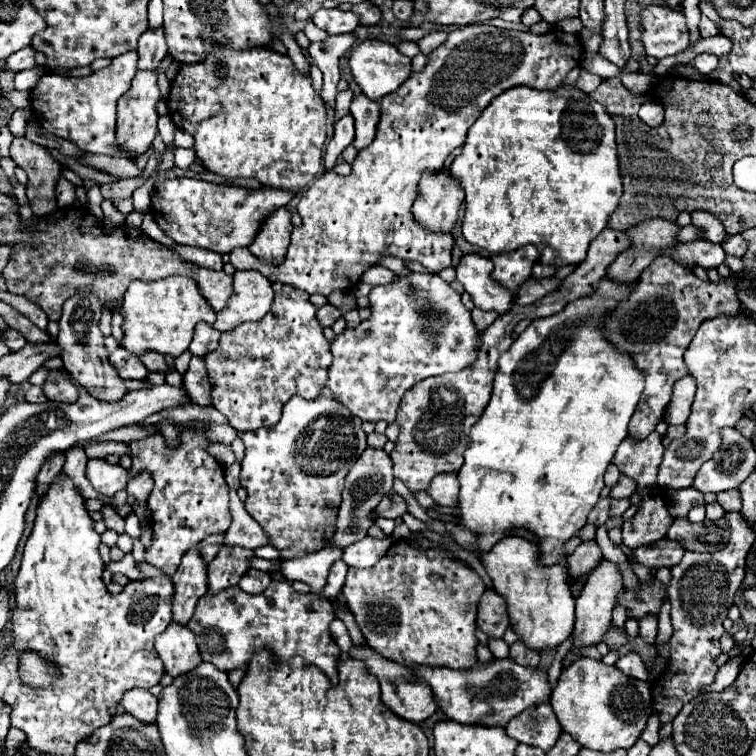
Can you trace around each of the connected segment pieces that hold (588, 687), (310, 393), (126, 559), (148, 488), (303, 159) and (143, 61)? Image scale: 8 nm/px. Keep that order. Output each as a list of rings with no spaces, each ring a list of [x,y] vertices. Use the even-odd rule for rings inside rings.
[[[579,658],[577,662],[569,664],[569,668],[563,668],[557,686],[551,694],[553,712],[565,732],[569,732],[581,746],[587,746],[591,750],[599,752],[613,752],[617,748],[629,748],[633,742],[641,736],[649,714],[653,712],[653,692],[651,684],[643,680],[633,680],[631,676],[625,676],[623,672],[617,672],[615,666],[603,664],[601,660],[593,658]]]
[[[281,282],[273,284],[273,292],[275,302],[265,318],[225,332],[219,348],[205,356],[213,386],[213,406],[239,432],[277,424],[281,408],[293,394],[313,400],[327,382],[327,368],[331,364],[329,342],[323,338],[323,328],[315,318],[317,308],[309,302],[309,294]]]
[[[131,553],[125,554],[122,560],[118,562],[109,562],[109,564],[107,564],[107,570],[110,570],[113,574],[126,574],[130,580],[147,579],[147,577],[140,572],[138,566],[135,566],[135,559]]]
[[[141,472],[141,474],[138,474],[128,482],[126,491],[129,495],[133,495],[137,501],[146,502],[153,489],[153,485],[149,472]]]
[[[211,44],[207,58],[201,60],[201,64],[181,64],[175,80],[171,82],[171,92],[167,96],[167,110],[171,114],[171,120],[177,128],[189,132],[195,138],[195,154],[201,160],[201,164],[225,178],[255,178],[263,186],[269,188],[281,188],[289,190],[293,194],[299,194],[307,188],[307,184],[323,174],[323,144],[327,138],[327,108],[321,100],[319,92],[313,88],[313,80],[301,72],[297,72],[295,64],[289,60],[287,54],[279,54],[267,46],[253,46],[253,48],[229,48],[229,44]]]
[[[163,26],[161,28],[149,28],[147,32],[141,34],[139,38],[139,70],[157,70],[161,60],[167,54],[167,44],[165,44],[165,34]]]

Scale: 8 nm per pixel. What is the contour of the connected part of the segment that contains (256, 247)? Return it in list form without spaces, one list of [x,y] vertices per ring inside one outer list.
[[[277,208],[263,220],[257,236],[249,244],[249,250],[263,260],[279,264],[289,248],[291,230],[291,214],[287,212],[287,208]]]

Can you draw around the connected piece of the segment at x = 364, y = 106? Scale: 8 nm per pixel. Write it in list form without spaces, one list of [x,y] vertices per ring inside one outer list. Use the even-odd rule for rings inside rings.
[[[363,92],[357,94],[351,102],[351,116],[355,118],[355,140],[353,146],[357,150],[365,148],[375,138],[375,128],[379,122],[379,104],[369,100]]]

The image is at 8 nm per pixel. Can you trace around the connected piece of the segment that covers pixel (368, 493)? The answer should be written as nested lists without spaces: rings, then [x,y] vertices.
[[[365,448],[365,452],[359,456],[359,460],[353,464],[353,468],[349,470],[345,478],[345,490],[343,490],[343,500],[339,506],[337,534],[333,538],[333,546],[345,548],[367,536],[367,530],[373,524],[373,508],[391,490],[391,484],[393,484],[393,462],[389,454],[385,454],[385,450]]]

